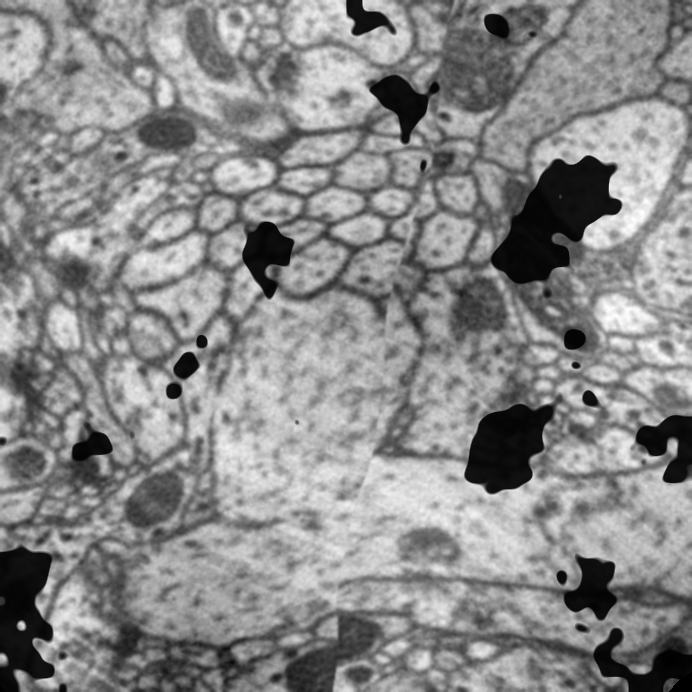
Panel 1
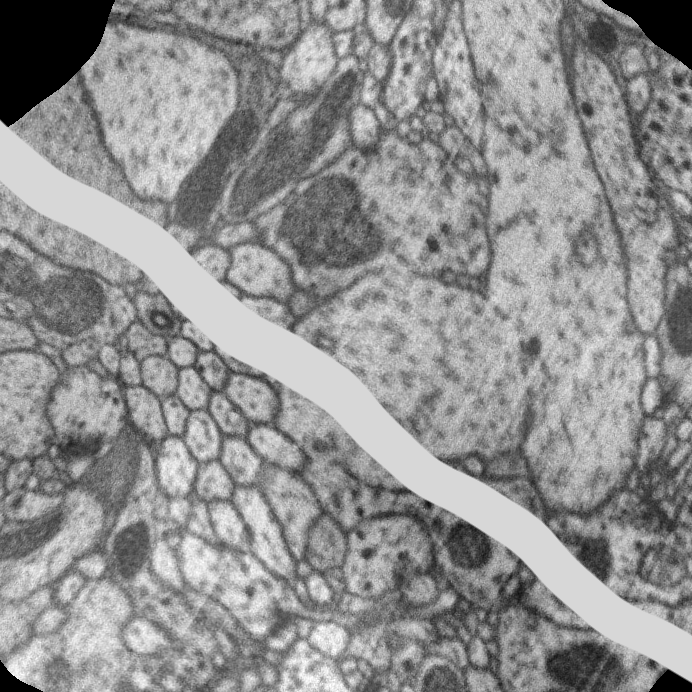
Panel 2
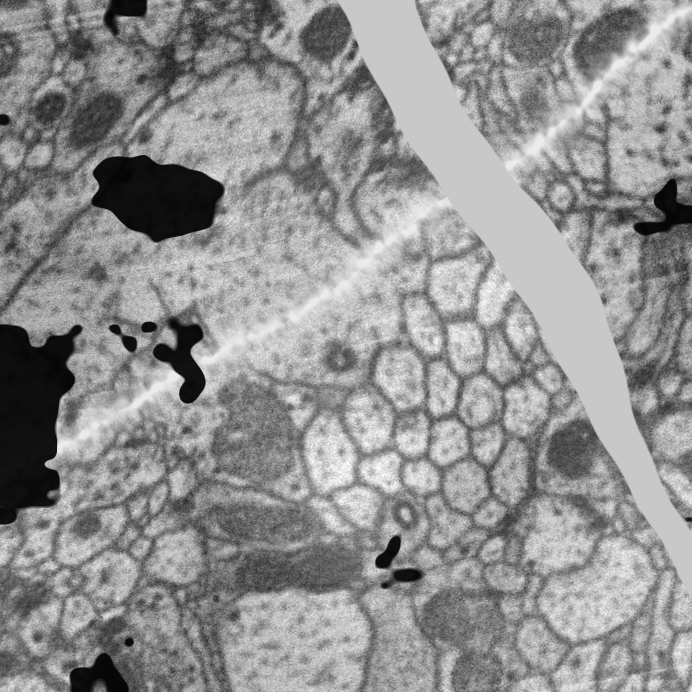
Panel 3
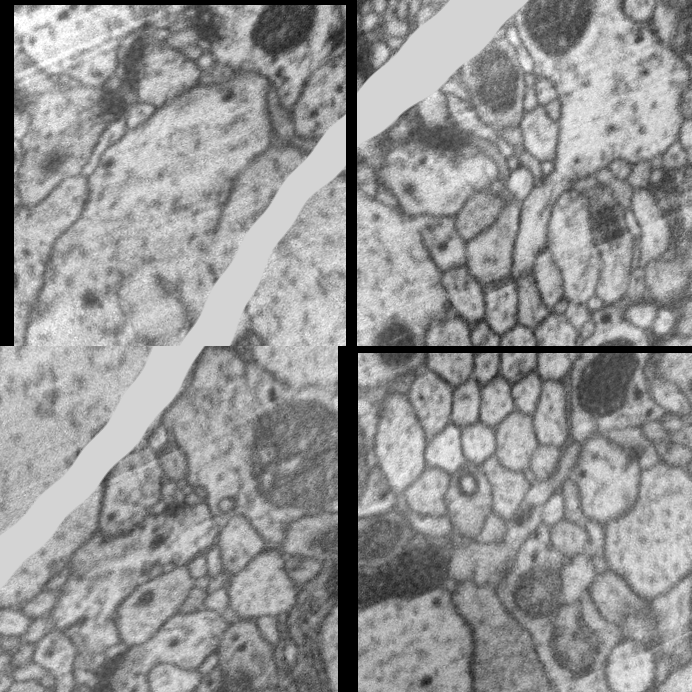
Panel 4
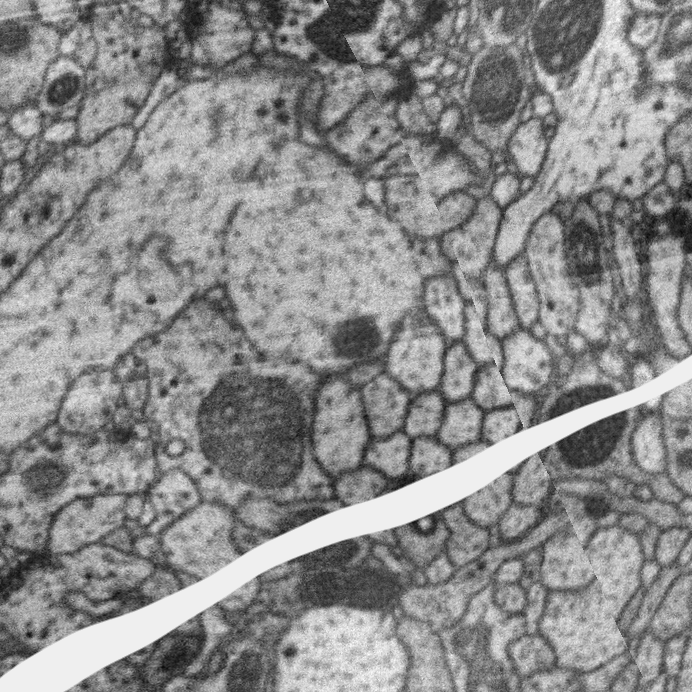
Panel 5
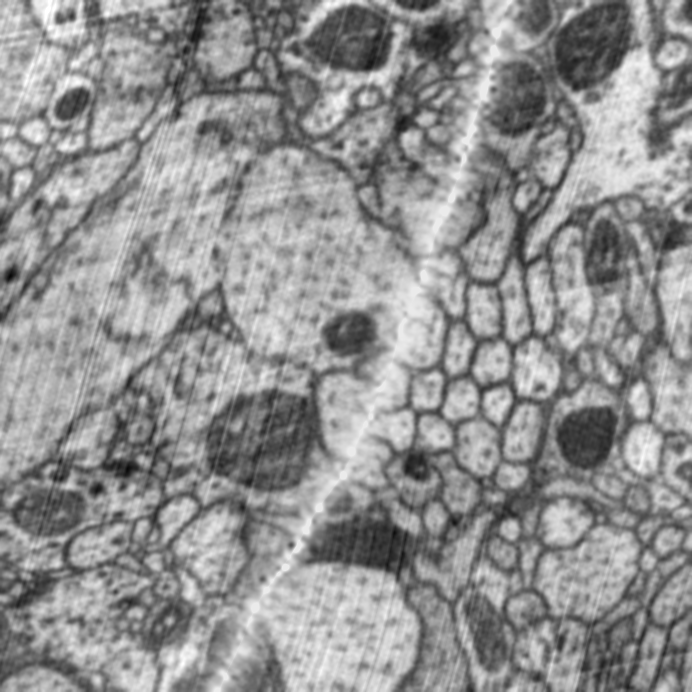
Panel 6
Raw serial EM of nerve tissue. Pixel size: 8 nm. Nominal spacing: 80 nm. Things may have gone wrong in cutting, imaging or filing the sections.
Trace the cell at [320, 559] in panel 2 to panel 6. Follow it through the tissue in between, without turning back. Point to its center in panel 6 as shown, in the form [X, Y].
[463, 220]

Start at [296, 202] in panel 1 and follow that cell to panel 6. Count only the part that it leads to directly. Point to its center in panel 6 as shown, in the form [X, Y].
[494, 362]

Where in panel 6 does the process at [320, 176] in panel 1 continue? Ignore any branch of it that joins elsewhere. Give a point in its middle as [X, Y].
[497, 402]

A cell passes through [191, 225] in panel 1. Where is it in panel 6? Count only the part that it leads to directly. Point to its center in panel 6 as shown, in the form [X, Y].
[539, 280]

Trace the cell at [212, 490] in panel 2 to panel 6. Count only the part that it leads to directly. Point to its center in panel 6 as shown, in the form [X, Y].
[516, 309]

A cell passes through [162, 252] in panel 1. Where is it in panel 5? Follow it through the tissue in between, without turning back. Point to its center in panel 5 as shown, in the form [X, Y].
[610, 131]

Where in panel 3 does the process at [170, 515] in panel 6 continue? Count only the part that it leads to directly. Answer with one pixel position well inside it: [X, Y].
[182, 481]

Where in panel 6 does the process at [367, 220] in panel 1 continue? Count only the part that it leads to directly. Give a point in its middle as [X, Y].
[429, 387]

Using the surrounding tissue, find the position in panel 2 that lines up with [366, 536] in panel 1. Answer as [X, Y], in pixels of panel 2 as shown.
[577, 303]

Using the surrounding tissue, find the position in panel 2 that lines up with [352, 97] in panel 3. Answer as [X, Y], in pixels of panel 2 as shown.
[504, 572]

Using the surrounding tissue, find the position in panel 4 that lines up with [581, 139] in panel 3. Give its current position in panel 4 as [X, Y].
[537, 121]

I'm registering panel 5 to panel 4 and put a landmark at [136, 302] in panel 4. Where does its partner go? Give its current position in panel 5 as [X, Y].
[147, 266]

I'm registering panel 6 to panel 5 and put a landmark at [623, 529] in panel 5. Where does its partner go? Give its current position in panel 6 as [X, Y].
[622, 529]

